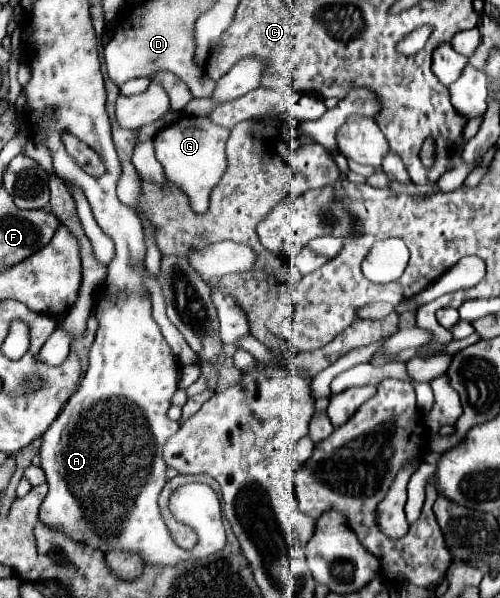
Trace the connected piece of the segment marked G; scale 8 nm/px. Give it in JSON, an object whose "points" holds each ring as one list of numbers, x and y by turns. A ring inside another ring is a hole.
{"points":[[191,117,189,125,173,123,155,135,157,160,163,166,167,179,179,185,187,193,195,213,205,213,209,209,209,195,227,169,227,155,225,155,227,139,229,131,221,129,219,125,213,125,209,117]]}

